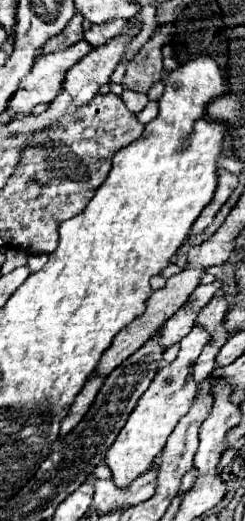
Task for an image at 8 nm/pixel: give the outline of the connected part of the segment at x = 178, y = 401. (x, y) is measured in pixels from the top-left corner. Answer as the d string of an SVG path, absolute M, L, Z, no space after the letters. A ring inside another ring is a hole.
M192 328L192 332L186 338L182 338L176 360L166 368L158 370L150 388L140 396L136 408L128 416L118 438L114 440L114 444L108 448L104 456L104 464L112 470L112 480L116 486L128 486L134 478L138 478L150 468L152 460L162 452L162 446L166 444L174 426L190 408L190 402L198 392L190 370L206 342L208 342L208 334L202 328Z

